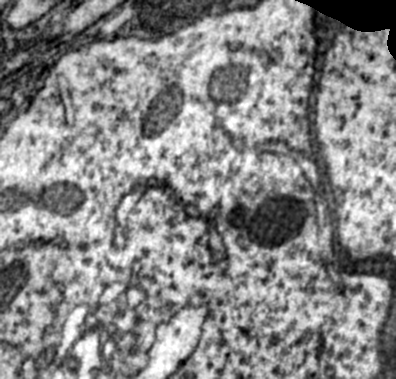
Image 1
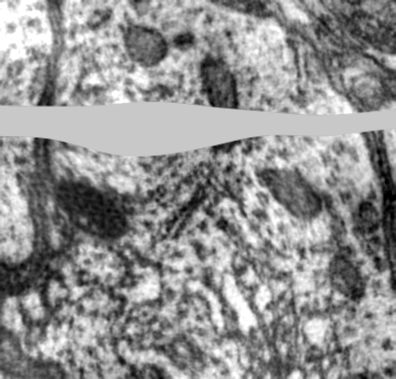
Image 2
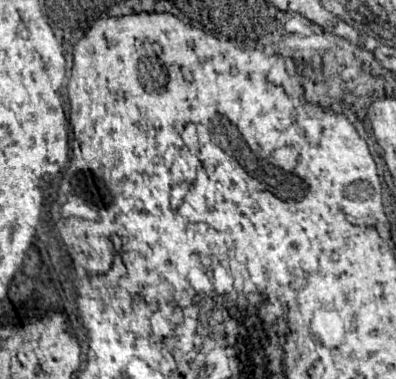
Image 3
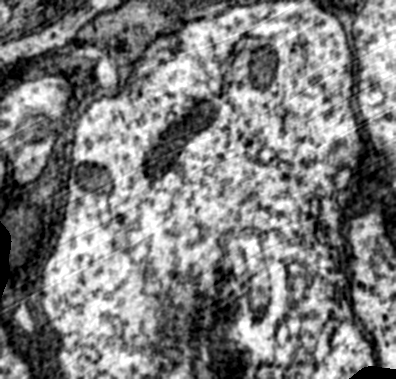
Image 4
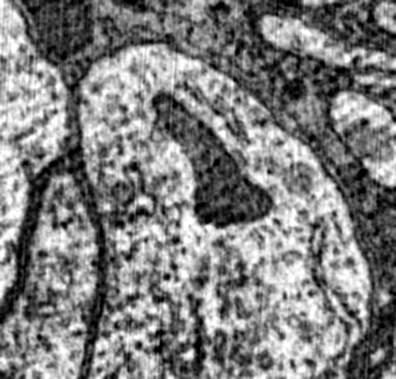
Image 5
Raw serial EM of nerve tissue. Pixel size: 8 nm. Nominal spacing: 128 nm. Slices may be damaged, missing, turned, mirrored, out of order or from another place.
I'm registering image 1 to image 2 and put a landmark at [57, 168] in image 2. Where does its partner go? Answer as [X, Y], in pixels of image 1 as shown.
[302, 186]

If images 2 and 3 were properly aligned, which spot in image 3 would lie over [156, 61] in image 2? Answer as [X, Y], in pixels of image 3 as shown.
[157, 83]

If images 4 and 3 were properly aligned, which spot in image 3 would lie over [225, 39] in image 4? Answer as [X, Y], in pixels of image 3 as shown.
[195, 67]

